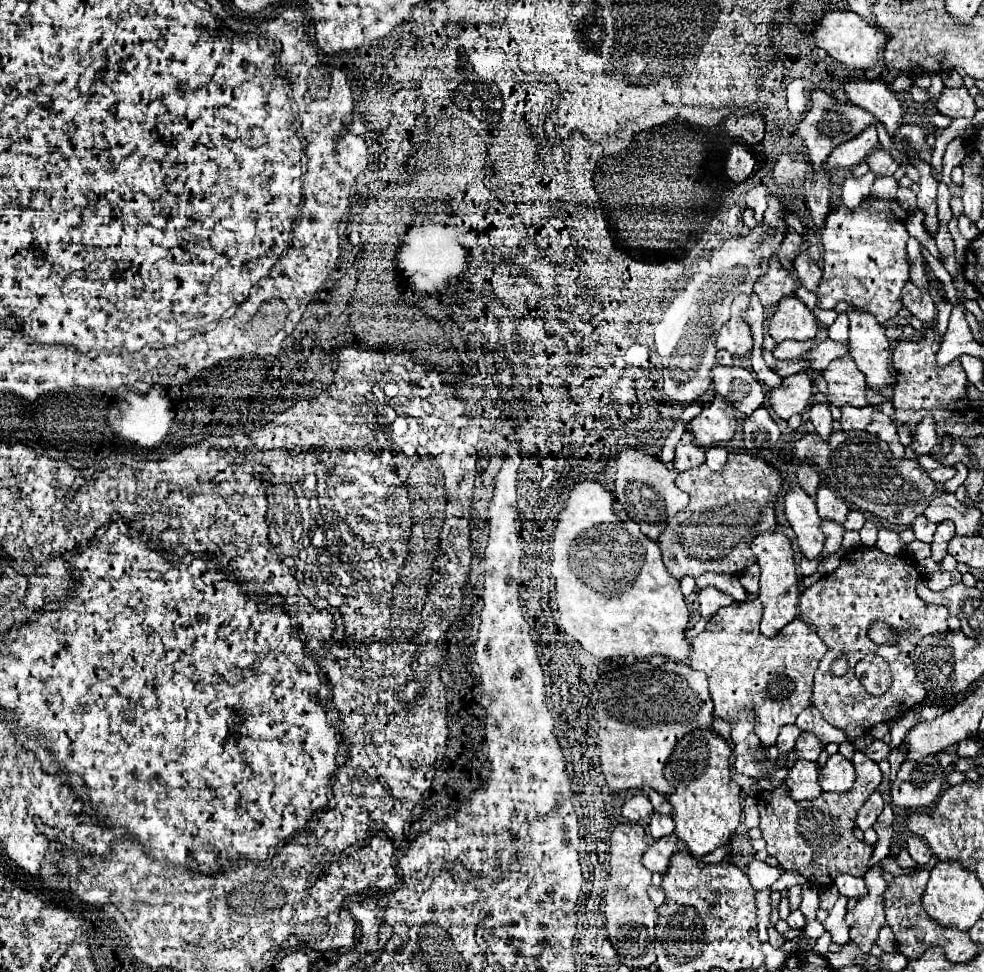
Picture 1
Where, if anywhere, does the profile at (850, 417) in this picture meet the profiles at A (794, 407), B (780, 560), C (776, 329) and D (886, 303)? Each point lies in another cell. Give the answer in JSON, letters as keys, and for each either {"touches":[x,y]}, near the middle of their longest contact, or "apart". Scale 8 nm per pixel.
{"A":"apart","B":"apart","C":"apart","D":"apart"}

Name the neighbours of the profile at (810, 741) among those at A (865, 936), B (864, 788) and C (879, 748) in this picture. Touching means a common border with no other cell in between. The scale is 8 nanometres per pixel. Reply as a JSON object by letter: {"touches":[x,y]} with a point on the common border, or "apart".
{"A":"apart","B":"apart","C":"apart"}

